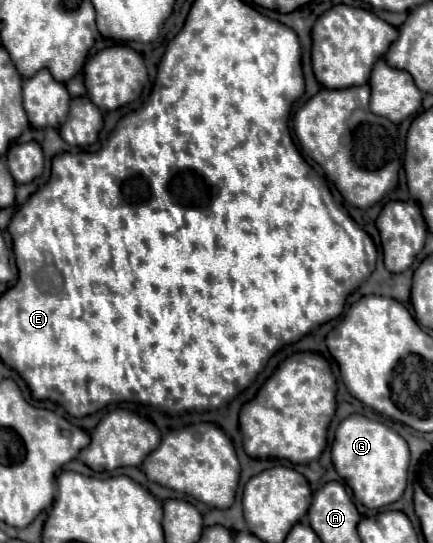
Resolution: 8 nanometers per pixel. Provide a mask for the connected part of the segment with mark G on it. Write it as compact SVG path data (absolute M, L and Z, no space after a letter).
M352 414L336 428L332 462L338 476L352 488L354 498L366 508L382 508L396 502L406 488L410 450L406 440L381 421Z

